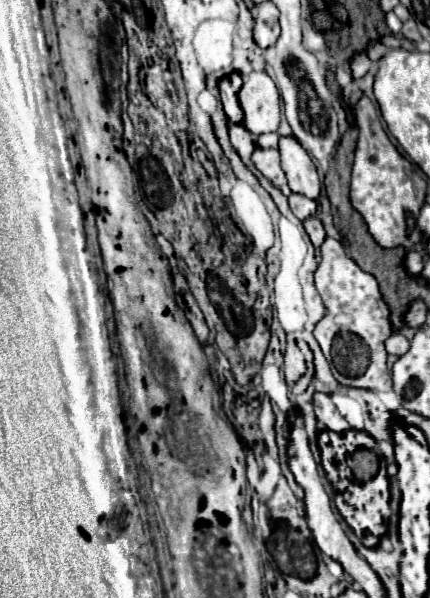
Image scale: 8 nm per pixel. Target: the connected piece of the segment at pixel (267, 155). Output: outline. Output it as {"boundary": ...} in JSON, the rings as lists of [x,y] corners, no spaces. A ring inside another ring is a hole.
{"boundary":[[[256,148],[252,154],[252,162],[256,164],[256,168],[276,186],[276,188],[284,188],[286,186],[286,176],[280,168],[280,154],[278,150],[262,150]]]}

